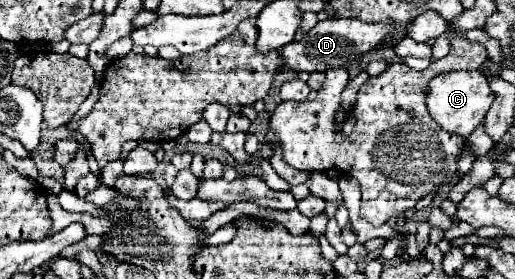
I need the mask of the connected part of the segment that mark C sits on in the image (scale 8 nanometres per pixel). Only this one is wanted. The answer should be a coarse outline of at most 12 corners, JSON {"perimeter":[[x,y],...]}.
{"perimeter":[[483,71],[431,79],[427,109],[443,131],[467,139],[495,93]]}

